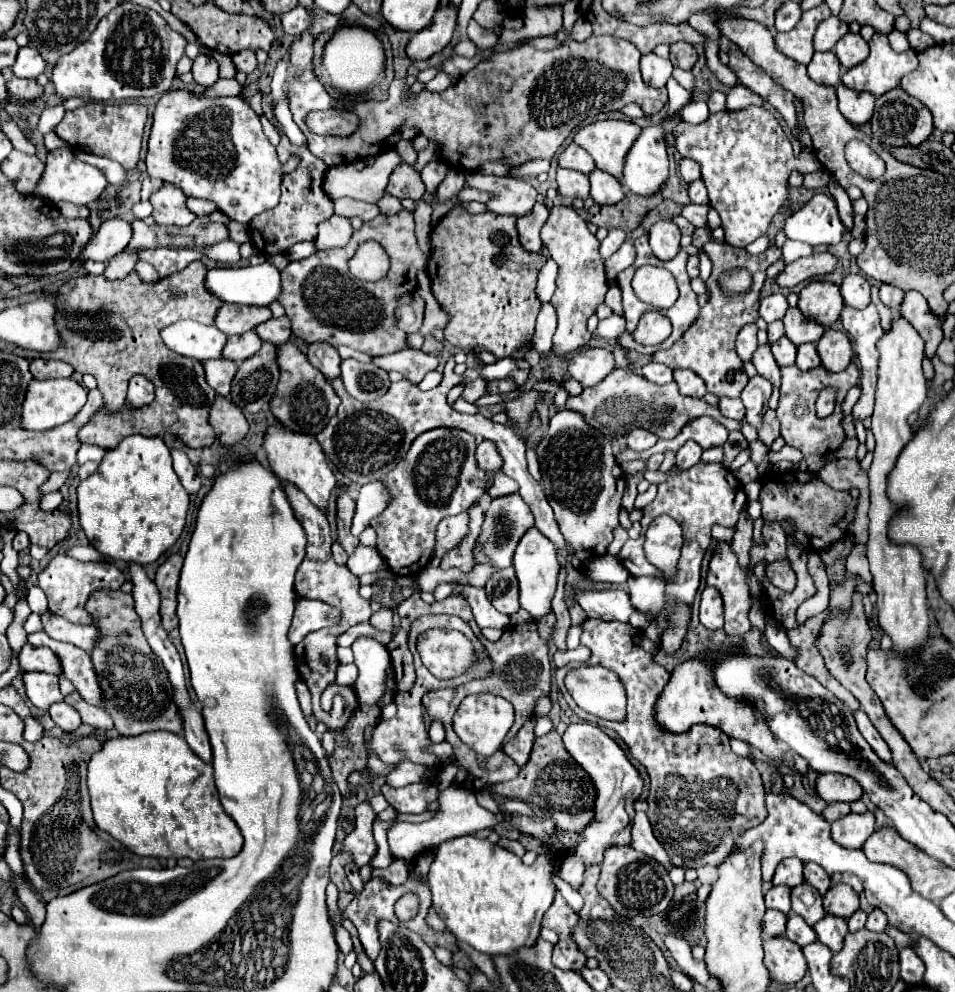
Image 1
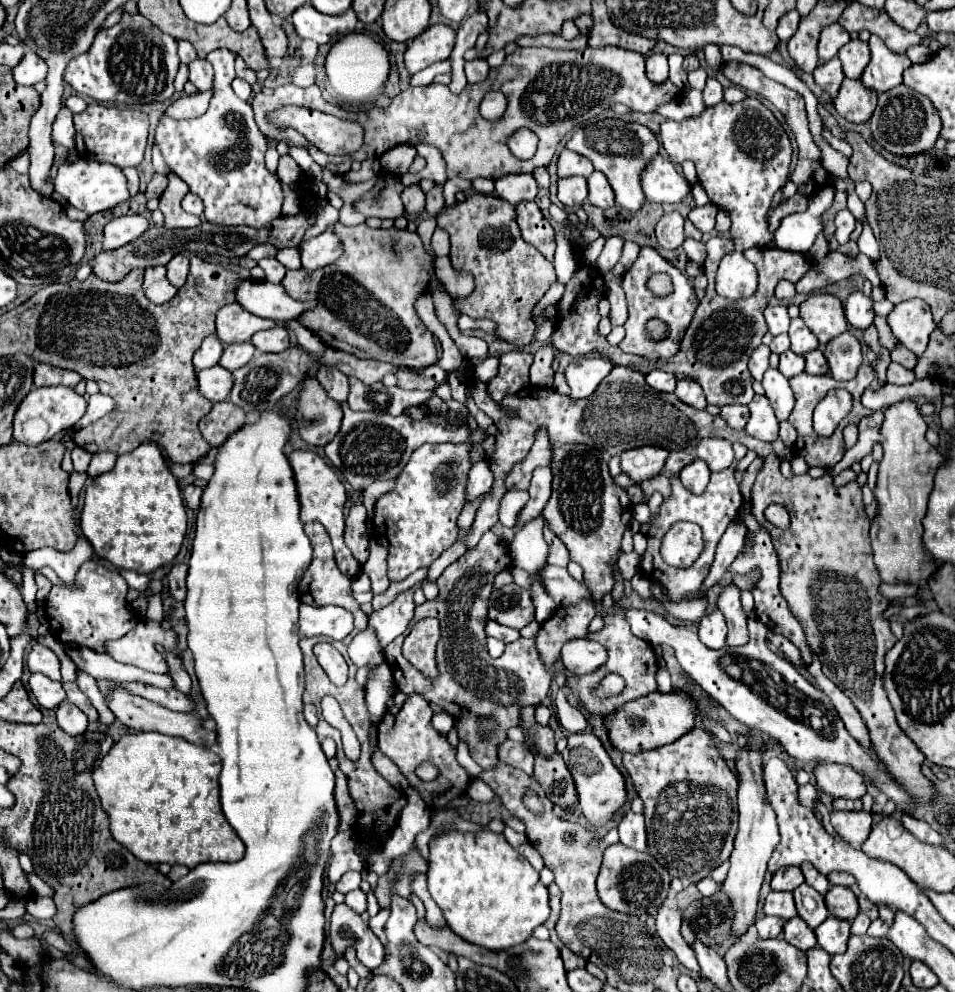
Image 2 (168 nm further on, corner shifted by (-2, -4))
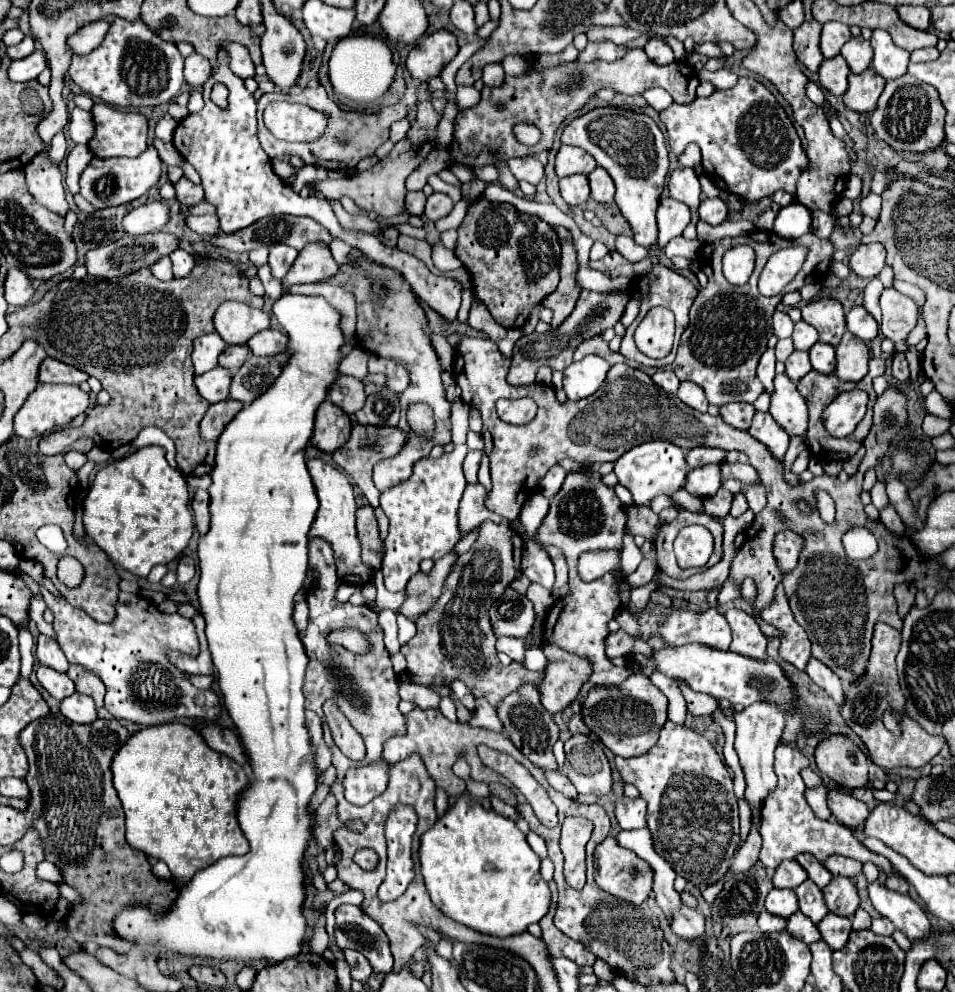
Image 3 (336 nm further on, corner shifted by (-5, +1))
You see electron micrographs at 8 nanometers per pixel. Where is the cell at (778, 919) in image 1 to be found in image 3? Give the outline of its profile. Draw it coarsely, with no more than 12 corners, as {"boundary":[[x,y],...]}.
{"boundary":[[769,912],[759,914],[759,928],[767,934],[783,932],[787,920]]}

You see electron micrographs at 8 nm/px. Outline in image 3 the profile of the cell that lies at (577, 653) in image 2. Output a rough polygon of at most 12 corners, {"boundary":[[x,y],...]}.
{"boundary":[[625,630],[609,634],[605,652],[609,658],[635,652],[651,656],[645,640]]}

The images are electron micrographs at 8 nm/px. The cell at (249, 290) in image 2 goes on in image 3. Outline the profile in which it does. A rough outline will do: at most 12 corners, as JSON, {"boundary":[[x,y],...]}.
{"boundary":[[273,304],[281,376],[225,426],[197,588],[253,780],[245,856],[115,932],[215,960],[305,940],[317,774],[293,596],[341,314]]}

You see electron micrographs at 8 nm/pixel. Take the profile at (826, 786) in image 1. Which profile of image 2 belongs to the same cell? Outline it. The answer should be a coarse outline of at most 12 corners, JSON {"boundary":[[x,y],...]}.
{"boundary":[[816,765],[816,785],[832,799],[860,799],[866,783],[848,765]]}

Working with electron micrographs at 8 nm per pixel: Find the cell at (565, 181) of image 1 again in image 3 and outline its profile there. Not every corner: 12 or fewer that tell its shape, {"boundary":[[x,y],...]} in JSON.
{"boundary":[[585,174],[559,180],[561,196],[569,206],[589,200]]}

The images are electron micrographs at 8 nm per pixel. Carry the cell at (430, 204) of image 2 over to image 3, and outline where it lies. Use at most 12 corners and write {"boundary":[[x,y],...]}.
{"boundary":[[441,192],[427,198],[425,216],[433,222],[445,218],[455,202]]}

